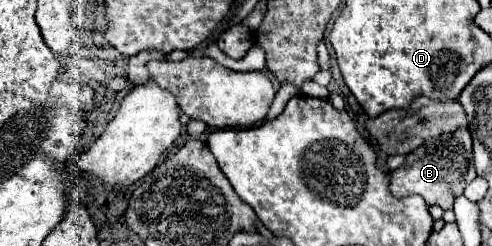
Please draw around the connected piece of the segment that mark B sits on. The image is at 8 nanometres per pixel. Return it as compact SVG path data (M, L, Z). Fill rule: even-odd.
M460 127L454 133L432 137L424 145L408 153L404 165L390 173L390 193L394 197L420 195L428 205L440 205L442 209L452 209L454 199L462 195L464 187L474 177L476 177L476 167L472 157L470 131L466 127Z

